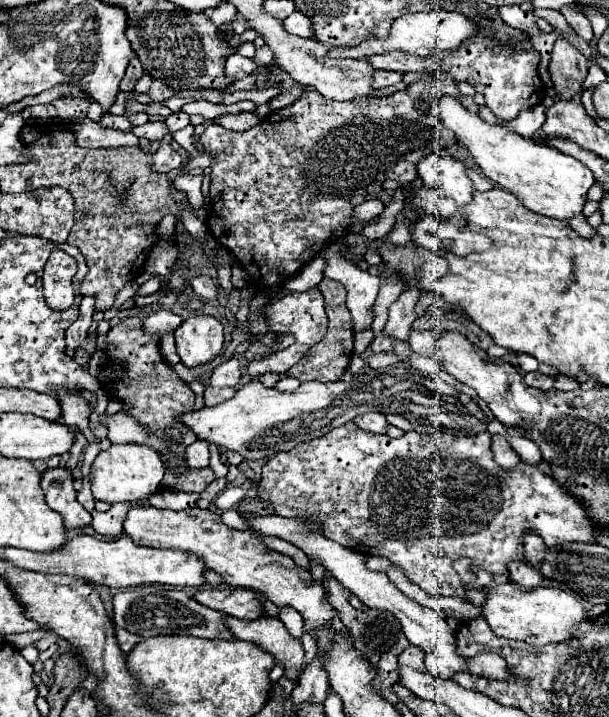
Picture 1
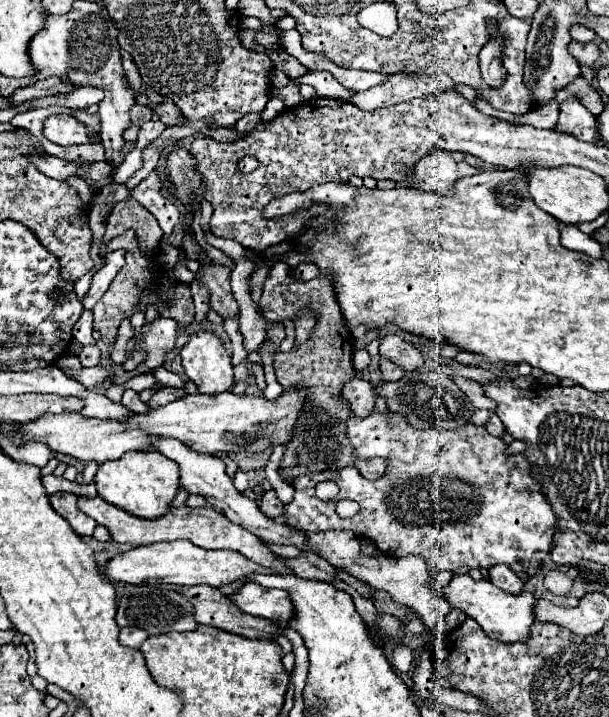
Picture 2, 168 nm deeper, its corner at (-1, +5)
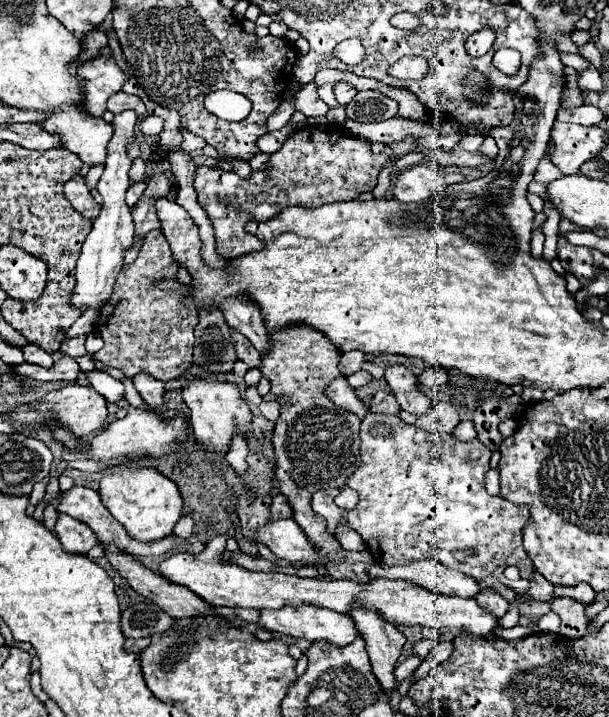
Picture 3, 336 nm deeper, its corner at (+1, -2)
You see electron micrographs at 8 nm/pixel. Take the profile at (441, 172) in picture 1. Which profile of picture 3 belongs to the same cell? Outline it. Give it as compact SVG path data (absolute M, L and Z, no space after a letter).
M425 164L411 166L399 172L393 180L393 196L401 202L421 202L445 188L443 172L437 172Z

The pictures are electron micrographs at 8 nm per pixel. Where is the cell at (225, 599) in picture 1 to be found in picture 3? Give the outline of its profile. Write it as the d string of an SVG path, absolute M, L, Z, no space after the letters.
M307 604L299 606L299 608L283 606L279 610L261 610L259 626L269 630L269 632L277 632L277 634L293 636L293 638L305 638L305 640L311 640L311 642L325 640L333 646L351 644L359 636L359 630L355 628L355 622L349 614L337 614L337 612L331 612L331 610L325 610L325 608L307 606Z

